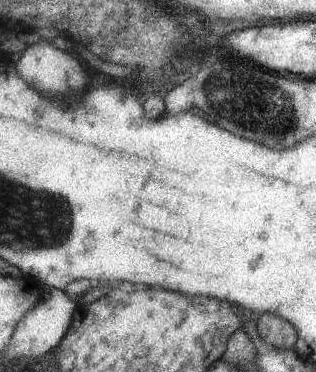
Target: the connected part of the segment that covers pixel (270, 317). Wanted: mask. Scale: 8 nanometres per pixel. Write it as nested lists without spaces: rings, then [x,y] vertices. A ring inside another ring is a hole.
[[[261,313],[258,329],[262,339],[279,350],[294,350],[298,343],[298,330],[293,323],[273,313]]]

